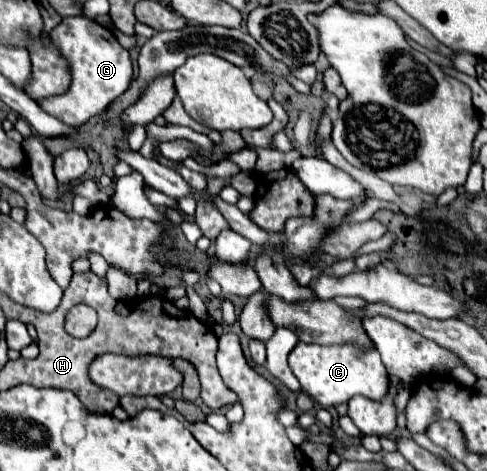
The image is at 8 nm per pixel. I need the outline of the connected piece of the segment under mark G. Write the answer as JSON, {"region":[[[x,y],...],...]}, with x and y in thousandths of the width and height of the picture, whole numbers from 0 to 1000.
{"region":[[[129,38],[121,55],[105,64],[105,81],[129,106],[129,119],[146,136],[150,178],[138,200],[101,208],[97,217],[80,217],[88,234],[113,242],[138,268],[166,268],[183,251],[203,246],[236,208],[244,208],[269,178],[273,140],[265,110],[240,89],[228,64],[211,59],[195,42],[183,38]]]}

